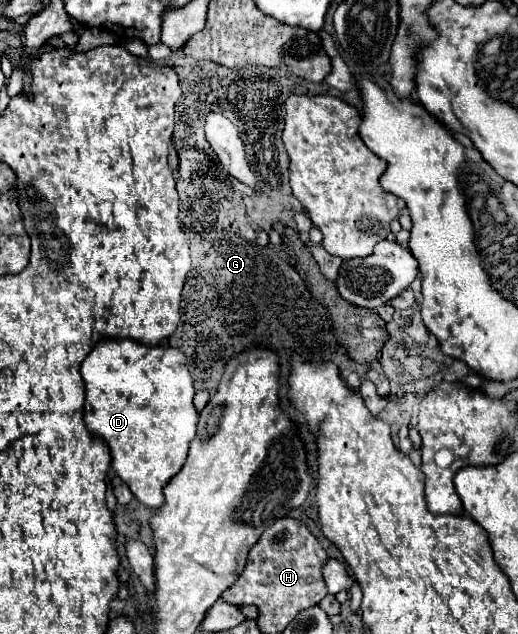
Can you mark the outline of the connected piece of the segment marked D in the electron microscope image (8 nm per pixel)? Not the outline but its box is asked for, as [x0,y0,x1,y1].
[80,339,198,509]

